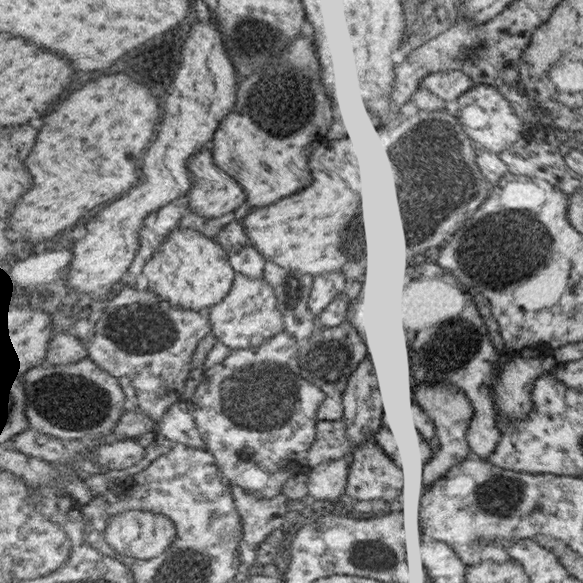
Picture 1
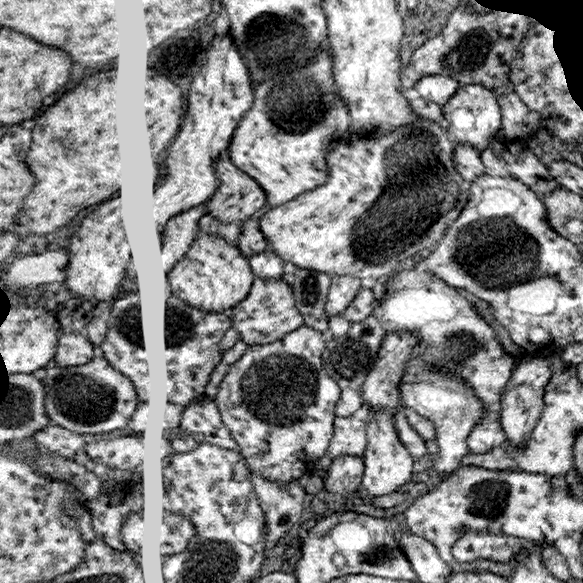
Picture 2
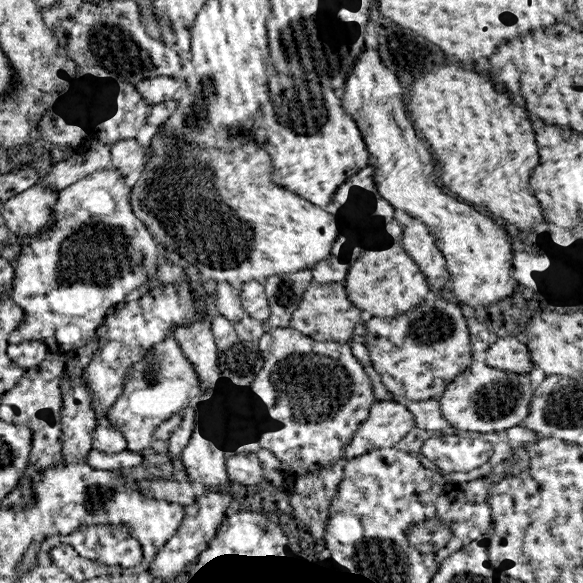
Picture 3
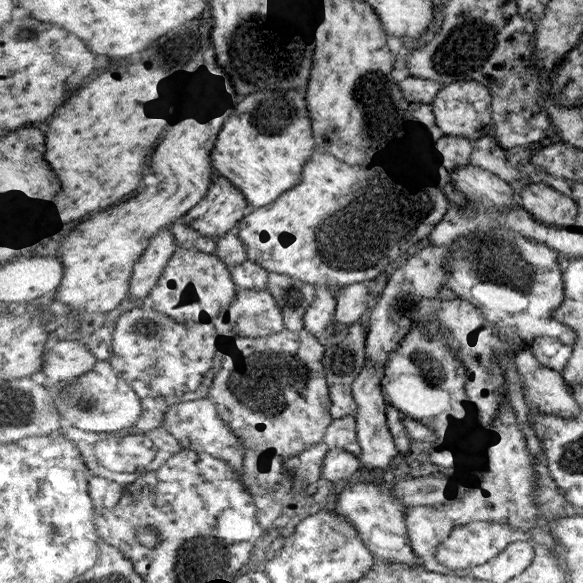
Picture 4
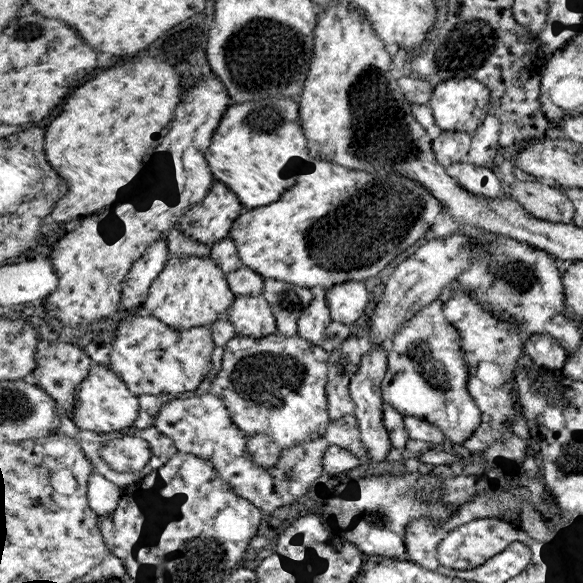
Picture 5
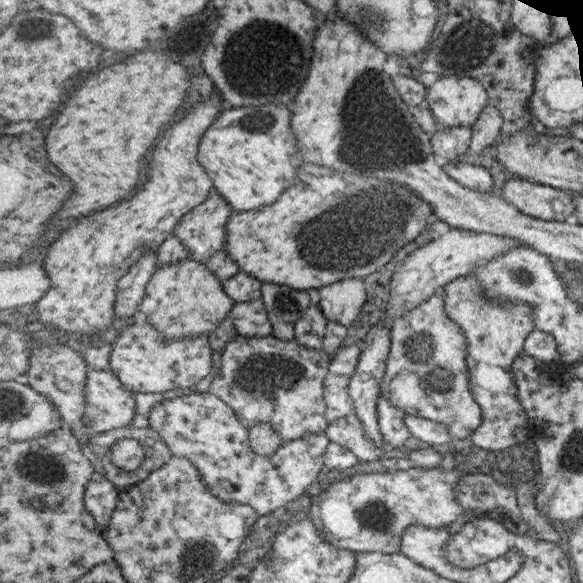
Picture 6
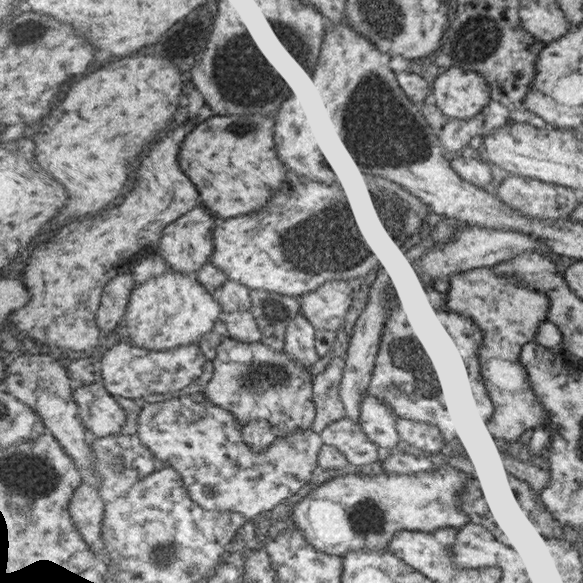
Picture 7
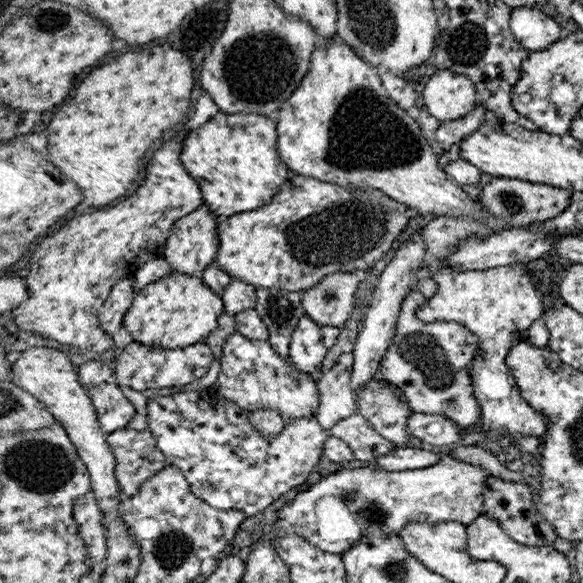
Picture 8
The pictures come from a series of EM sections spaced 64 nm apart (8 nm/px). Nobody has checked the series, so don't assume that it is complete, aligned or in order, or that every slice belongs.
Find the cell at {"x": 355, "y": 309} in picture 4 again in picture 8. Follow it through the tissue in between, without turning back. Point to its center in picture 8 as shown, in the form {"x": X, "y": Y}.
{"x": 330, "y": 305}

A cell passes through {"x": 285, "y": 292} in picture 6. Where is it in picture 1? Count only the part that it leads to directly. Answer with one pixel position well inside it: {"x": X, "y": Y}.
{"x": 294, "y": 290}

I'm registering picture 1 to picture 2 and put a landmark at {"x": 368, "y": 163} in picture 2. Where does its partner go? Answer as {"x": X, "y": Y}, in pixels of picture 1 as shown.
{"x": 345, "y": 166}

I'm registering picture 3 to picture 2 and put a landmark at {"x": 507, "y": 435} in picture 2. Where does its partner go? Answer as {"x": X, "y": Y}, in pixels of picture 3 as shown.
{"x": 88, "y": 436}

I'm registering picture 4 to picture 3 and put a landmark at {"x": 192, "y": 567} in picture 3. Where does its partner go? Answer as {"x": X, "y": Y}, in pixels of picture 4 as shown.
{"x": 390, "y": 567}

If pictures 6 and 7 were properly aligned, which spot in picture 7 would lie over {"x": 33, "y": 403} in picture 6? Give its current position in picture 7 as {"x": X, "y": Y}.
{"x": 19, "y": 411}

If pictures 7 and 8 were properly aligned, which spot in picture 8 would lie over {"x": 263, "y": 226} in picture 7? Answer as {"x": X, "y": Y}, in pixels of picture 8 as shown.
{"x": 272, "y": 221}

